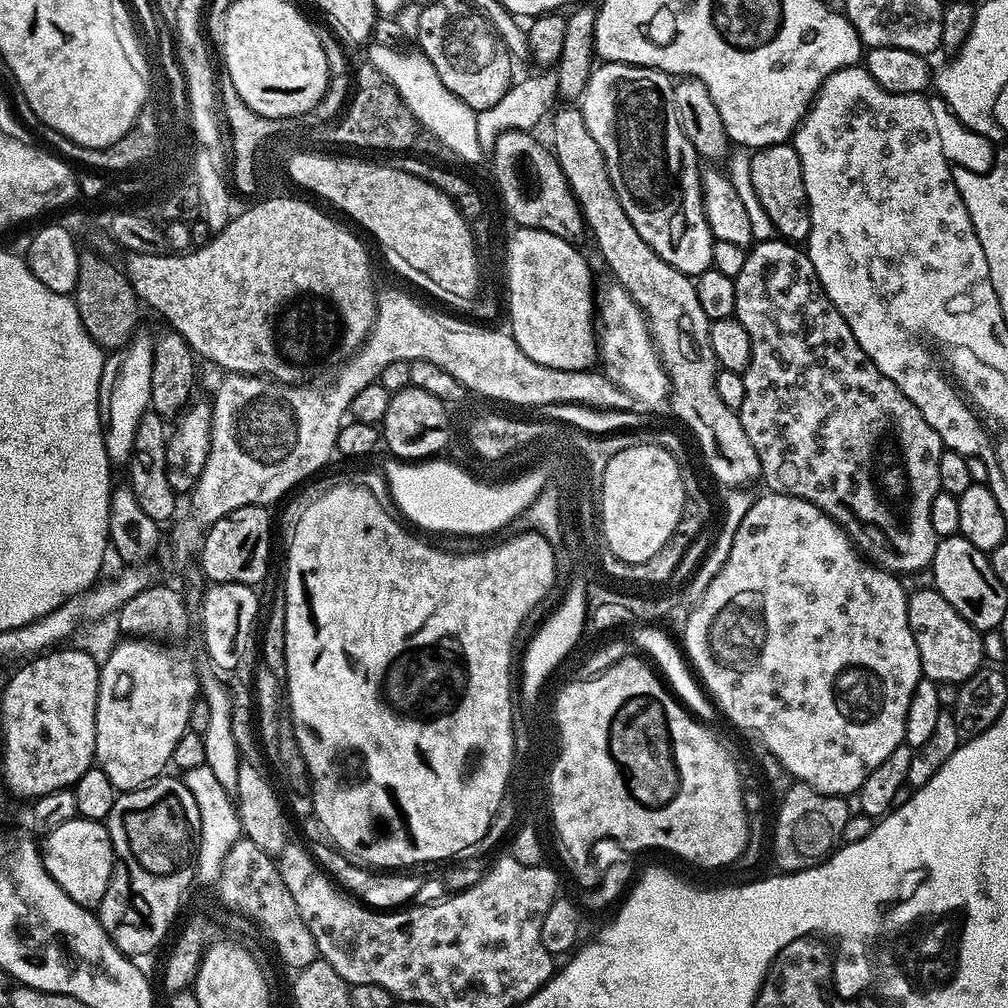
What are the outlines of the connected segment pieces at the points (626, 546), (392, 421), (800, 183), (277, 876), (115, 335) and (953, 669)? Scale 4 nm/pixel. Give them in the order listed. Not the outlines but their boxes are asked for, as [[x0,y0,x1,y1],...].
[[601,445,686,564],[382,386,452,462],[748,143,810,242],[214,838,318,970],[74,250,142,349],[908,587,985,686]]

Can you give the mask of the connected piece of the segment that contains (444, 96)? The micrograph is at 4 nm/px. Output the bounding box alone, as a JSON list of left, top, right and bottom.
[366,43,486,162]

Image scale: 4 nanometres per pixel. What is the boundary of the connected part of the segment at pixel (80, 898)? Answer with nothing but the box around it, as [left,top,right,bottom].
[43,818,114,909]

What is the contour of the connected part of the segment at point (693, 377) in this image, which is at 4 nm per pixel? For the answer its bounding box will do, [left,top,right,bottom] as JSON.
[550,107,759,490]

